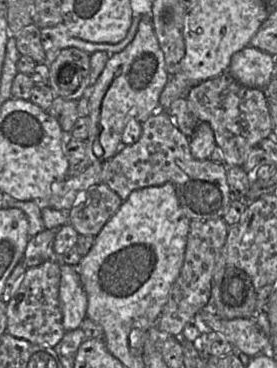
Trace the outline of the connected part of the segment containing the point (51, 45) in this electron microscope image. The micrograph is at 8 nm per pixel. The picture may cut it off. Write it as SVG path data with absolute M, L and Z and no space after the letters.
M133 16L130 29L126 37L117 44L91 43L73 36L67 26L62 22L53 27L42 28L41 42L45 51L44 63L48 67L53 63L58 53L70 47L87 52L89 55L96 51L104 51L110 56L124 50L135 38L142 16Z

